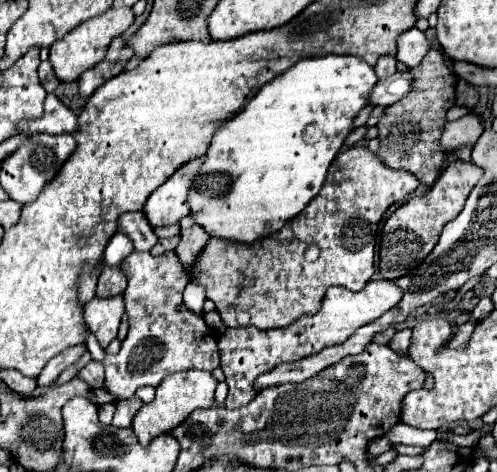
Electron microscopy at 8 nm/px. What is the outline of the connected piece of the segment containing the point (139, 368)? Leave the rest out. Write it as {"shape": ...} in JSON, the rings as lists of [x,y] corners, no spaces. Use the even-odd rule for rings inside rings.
{"shape":[[[134,250],[124,262],[129,265],[123,269],[127,277],[127,288],[123,298],[96,296],[96,280],[100,266],[96,266],[94,270],[84,270],[78,286],[80,302],[86,304],[90,300],[84,306],[84,320],[102,348],[106,348],[116,338],[125,303],[129,331],[118,354],[106,356],[104,360],[106,390],[116,400],[127,399],[134,396],[140,386],[156,388],[166,376],[174,372],[184,372],[192,368],[212,372],[214,368],[220,368],[218,332],[214,328],[208,328],[204,318],[188,310],[182,302],[182,292],[190,278],[180,266],[176,252],[168,252],[156,258],[148,252]]]}

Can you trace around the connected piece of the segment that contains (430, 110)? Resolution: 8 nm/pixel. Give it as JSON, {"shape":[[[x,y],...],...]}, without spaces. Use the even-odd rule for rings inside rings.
{"shape":[[[430,48],[430,52],[424,56],[424,60],[410,70],[412,74],[412,90],[408,96],[404,96],[400,102],[388,106],[378,120],[378,140],[380,148],[376,156],[394,170],[406,170],[414,174],[422,186],[430,188],[444,162],[448,160],[450,152],[440,148],[440,136],[446,126],[446,112],[456,104],[454,88],[456,88],[456,74],[448,70],[444,56]]]}

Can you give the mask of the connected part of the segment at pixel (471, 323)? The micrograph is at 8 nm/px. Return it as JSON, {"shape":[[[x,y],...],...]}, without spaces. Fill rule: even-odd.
{"shape":[[[470,318],[470,320],[464,322],[462,326],[458,326],[456,332],[454,332],[454,336],[452,336],[450,342],[448,342],[448,348],[464,348],[464,346],[468,344],[472,332],[474,332],[474,326],[476,326],[476,320],[474,320],[474,318]]]}

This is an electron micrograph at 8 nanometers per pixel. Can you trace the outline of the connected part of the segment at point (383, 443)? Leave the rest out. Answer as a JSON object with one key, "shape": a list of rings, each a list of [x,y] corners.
{"shape":[[[382,436],[382,437],[375,438],[370,442],[368,446],[368,452],[370,452],[373,455],[380,455],[390,450],[391,447],[392,447],[392,444],[388,440],[388,438],[385,436]]]}

